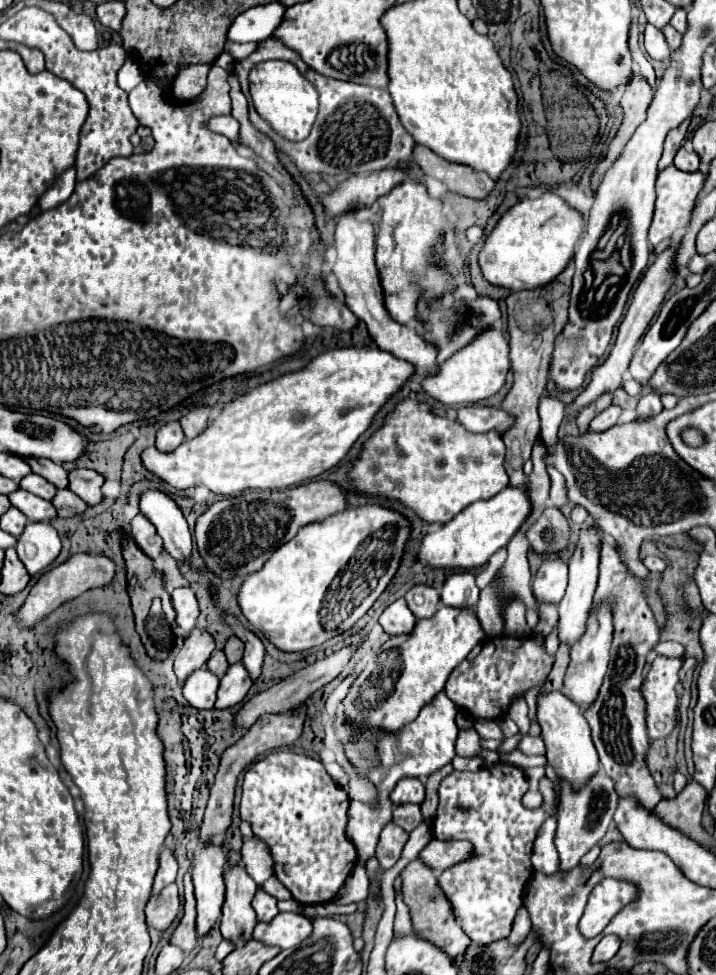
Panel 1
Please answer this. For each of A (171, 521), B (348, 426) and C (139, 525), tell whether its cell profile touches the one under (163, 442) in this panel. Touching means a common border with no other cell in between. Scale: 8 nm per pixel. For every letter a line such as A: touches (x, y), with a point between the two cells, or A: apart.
A: apart
B: touches (168, 451)
C: apart

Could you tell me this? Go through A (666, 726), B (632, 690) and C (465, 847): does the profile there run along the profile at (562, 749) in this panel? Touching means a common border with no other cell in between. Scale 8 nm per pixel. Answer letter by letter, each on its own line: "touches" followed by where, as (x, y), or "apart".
A: apart
B: touches (592, 738)
C: apart

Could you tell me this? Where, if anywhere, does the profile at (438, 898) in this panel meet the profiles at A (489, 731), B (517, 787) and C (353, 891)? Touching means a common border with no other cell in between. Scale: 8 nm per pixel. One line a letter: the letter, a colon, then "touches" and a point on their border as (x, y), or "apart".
A: apart
B: touches (452, 911)
C: apart

